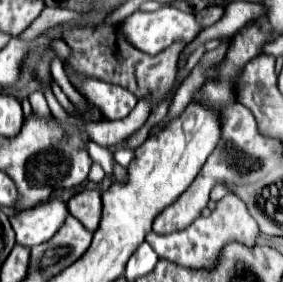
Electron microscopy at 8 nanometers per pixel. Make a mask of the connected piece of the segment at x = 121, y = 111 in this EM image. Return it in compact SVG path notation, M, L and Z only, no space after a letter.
M84 77L80 81L80 91L82 95L92 101L106 119L124 119L136 105L136 97L118 85L108 85L104 81L98 81L94 77Z

